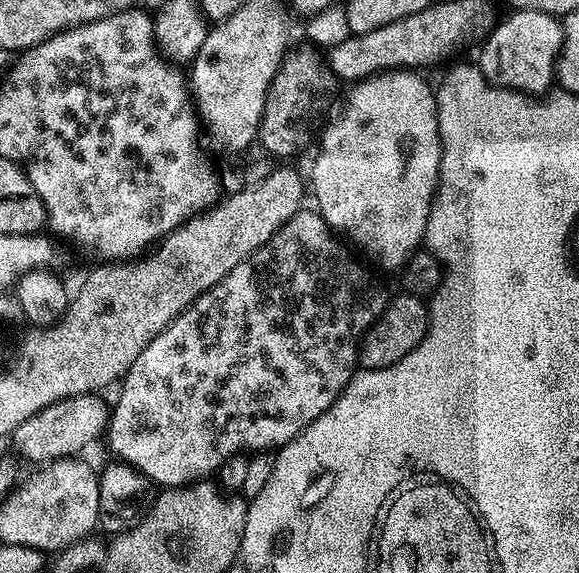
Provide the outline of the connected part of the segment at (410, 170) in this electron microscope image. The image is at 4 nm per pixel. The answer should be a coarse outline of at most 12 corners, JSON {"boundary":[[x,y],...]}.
{"boundary":[[355,82],[308,173],[316,210],[380,266],[423,246],[436,91]]}

